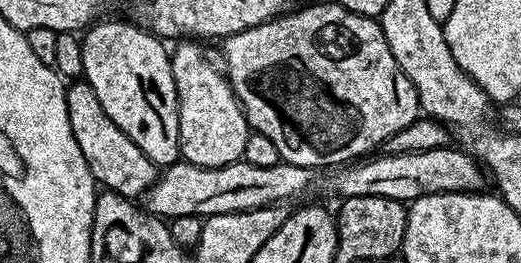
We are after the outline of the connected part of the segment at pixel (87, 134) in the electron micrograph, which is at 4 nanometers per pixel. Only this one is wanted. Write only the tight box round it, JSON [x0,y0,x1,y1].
[66,81,158,196]

